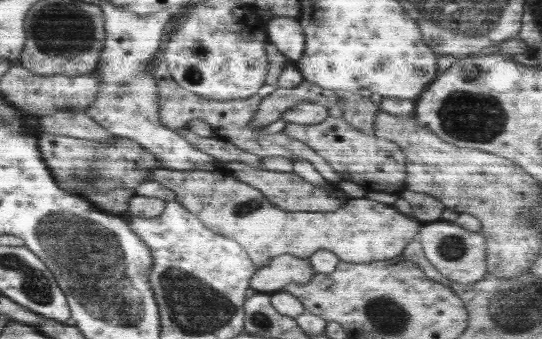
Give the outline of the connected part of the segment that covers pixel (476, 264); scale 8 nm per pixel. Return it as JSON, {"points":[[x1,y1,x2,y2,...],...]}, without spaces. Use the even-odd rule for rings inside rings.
{"points":[[439,219,436,222,424,223,416,241,422,247,427,261,437,268,443,277,451,281,463,284,475,283,481,281,485,273,488,273,488,242,481,232,472,232,455,222]]}

